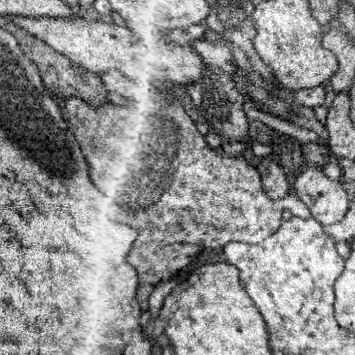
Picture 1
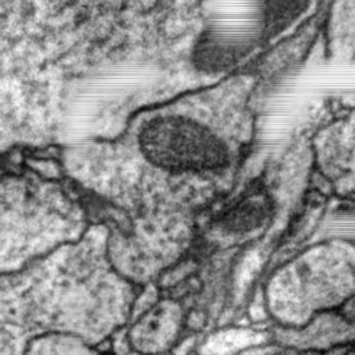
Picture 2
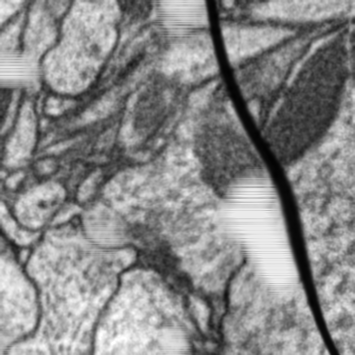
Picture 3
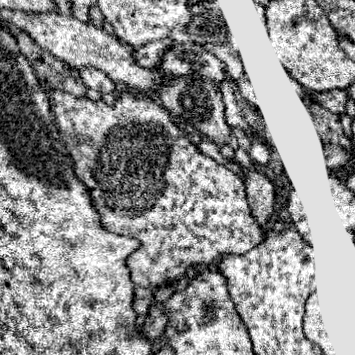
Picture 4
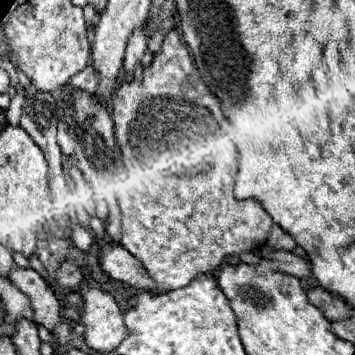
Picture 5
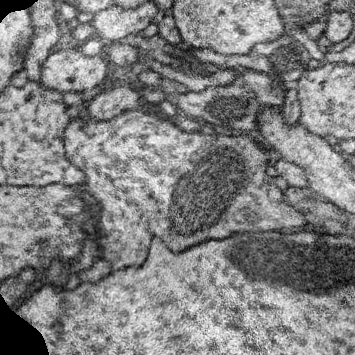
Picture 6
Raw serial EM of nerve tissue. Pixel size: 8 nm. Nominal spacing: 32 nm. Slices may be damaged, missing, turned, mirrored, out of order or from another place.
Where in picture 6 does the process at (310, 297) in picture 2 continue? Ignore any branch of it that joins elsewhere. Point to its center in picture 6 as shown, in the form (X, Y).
(225, 20)

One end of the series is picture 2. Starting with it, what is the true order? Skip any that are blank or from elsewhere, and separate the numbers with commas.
2, 3, 1, 6, 4, 5

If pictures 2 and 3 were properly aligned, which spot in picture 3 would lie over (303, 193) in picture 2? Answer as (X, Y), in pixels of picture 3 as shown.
(165, 45)

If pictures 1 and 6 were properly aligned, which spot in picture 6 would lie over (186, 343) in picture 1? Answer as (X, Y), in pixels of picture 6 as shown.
(19, 258)

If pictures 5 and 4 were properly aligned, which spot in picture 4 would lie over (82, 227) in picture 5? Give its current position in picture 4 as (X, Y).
(250, 146)

